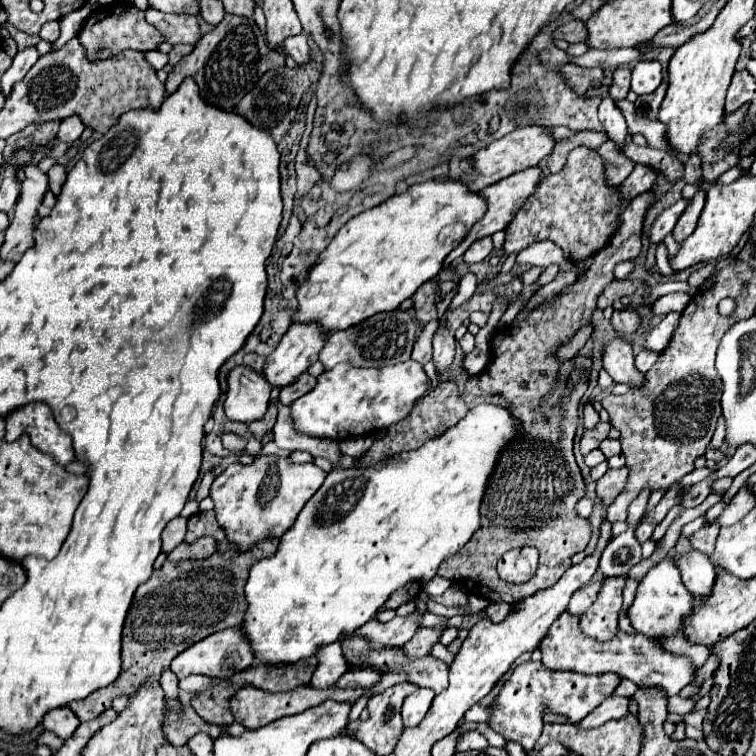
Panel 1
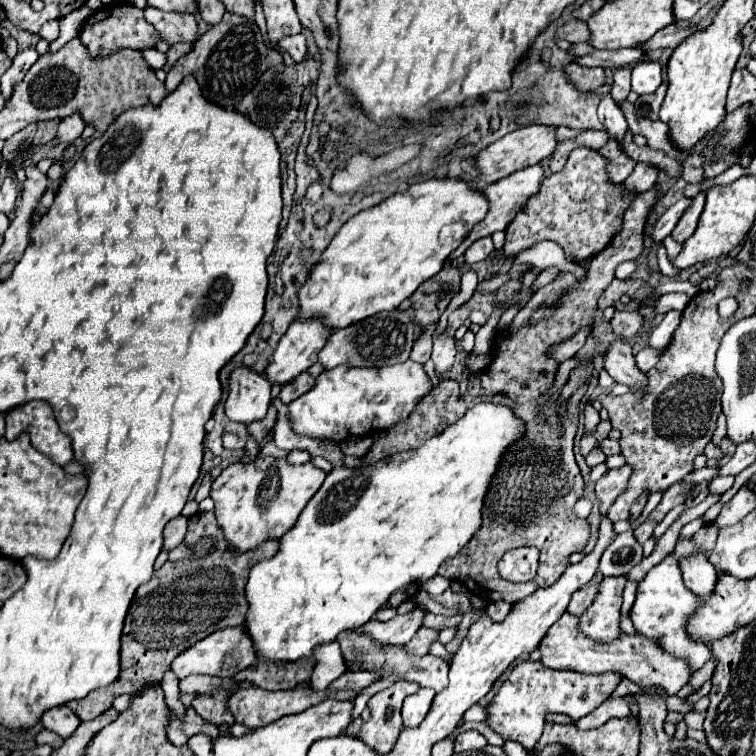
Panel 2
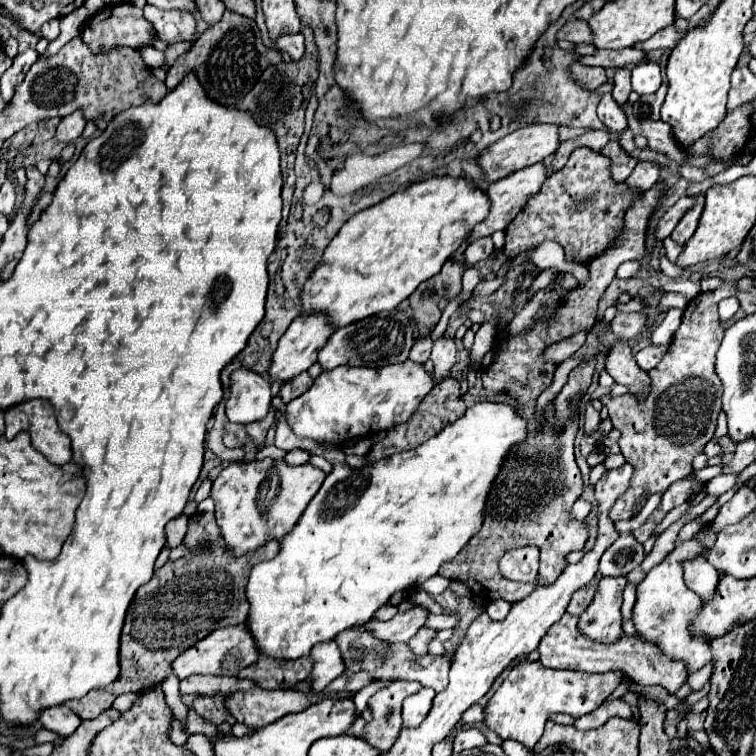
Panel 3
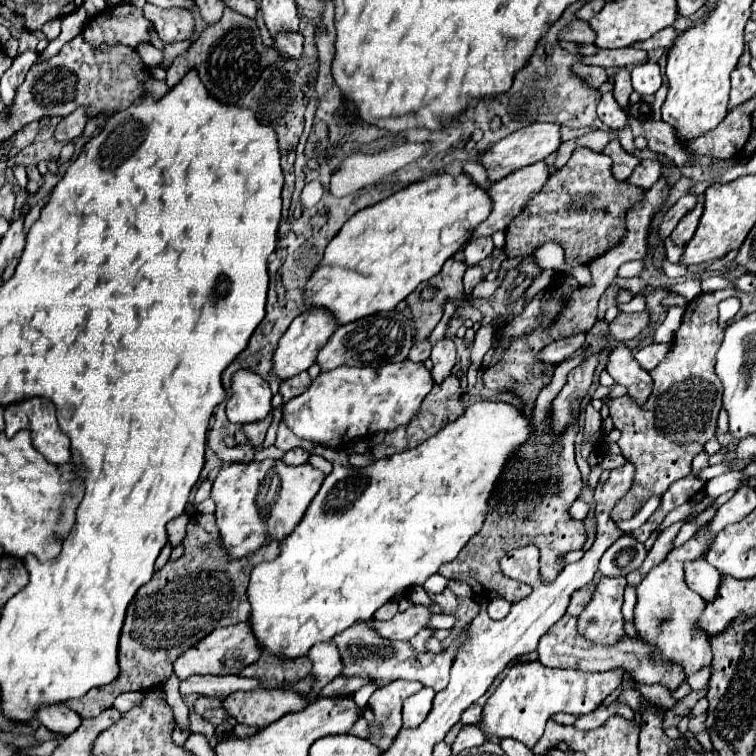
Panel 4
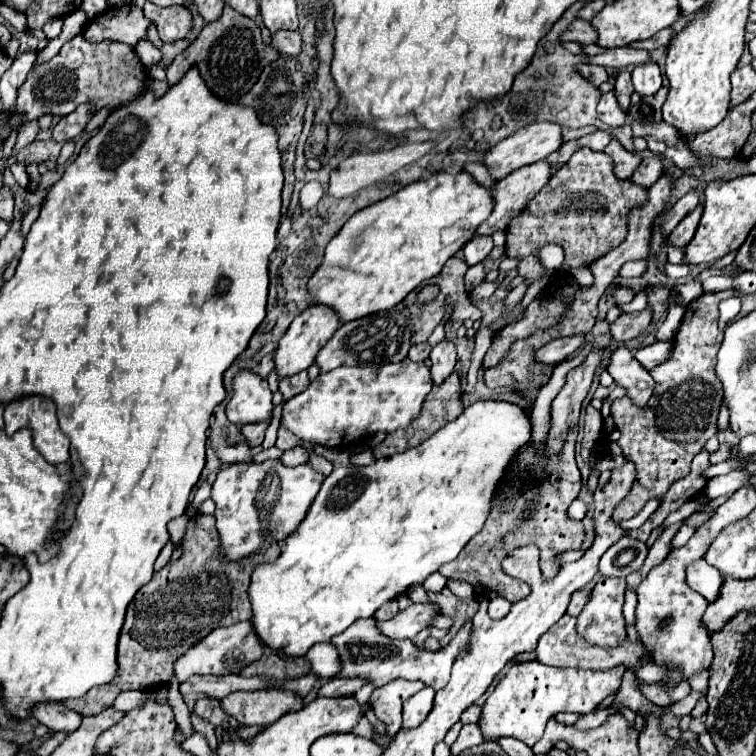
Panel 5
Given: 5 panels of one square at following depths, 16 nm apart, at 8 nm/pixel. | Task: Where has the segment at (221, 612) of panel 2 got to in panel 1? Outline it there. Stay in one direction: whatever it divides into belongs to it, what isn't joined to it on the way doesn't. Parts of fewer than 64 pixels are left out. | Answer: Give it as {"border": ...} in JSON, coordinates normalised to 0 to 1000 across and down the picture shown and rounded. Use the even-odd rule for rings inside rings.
{"border":[[[262,677],[249,688],[249,704],[243,717],[259,717],[267,709],[286,712],[286,730],[267,741],[238,741],[217,743],[201,765],[183,775],[177,794],[172,799],[164,836],[161,836],[161,889],[151,905],[122,915],[111,926],[93,929],[93,939],[106,950],[106,955],[124,952],[130,944],[148,934],[148,926],[161,918],[177,918],[193,899],[212,899],[214,889],[225,884],[225,876],[243,862],[249,854],[262,847],[288,836],[294,831],[317,828],[325,812],[323,775],[328,757],[339,741],[360,735],[368,728],[368,714],[344,717],[341,725],[333,725],[317,733],[296,709],[288,696],[283,677]]]}

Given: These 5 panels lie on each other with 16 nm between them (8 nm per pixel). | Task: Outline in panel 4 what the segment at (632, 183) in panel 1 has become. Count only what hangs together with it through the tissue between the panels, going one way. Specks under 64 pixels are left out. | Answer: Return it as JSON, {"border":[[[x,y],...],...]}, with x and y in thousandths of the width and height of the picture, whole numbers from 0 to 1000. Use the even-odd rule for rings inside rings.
{"border":[[[854,209],[841,220],[841,225],[831,235],[831,241],[857,251],[873,235],[873,230],[876,230],[876,214],[870,209]]]}

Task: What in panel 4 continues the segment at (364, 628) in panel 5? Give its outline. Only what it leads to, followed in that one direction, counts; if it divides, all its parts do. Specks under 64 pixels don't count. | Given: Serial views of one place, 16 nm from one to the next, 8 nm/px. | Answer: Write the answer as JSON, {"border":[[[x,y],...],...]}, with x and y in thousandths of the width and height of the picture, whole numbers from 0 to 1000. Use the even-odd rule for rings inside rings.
{"border":[[[481,820],[481,825],[466,825],[466,831],[460,831],[460,836],[452,836],[450,841],[439,844],[439,849],[450,860],[450,870],[452,870],[452,878],[455,878],[455,886],[452,886],[450,894],[481,892],[481,894],[489,897],[489,902],[495,902],[500,907],[508,907],[521,897],[553,899],[561,907],[574,910],[577,915],[585,913],[593,905],[598,873],[603,870],[603,862],[619,847],[616,844],[619,828],[606,839],[606,844],[593,857],[587,857],[582,865],[571,865],[571,862],[545,862],[545,852],[540,847],[534,847],[534,849],[529,849],[529,847],[503,847],[503,841],[497,841],[497,836],[492,836],[492,823],[495,820]]]}

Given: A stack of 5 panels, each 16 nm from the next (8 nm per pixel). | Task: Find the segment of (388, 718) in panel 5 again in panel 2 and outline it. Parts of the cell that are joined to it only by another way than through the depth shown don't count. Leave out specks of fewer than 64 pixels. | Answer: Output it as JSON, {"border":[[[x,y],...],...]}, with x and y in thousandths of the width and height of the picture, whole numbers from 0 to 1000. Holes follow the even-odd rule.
{"border":[[[529,899],[513,907],[511,913],[495,918],[487,926],[492,950],[479,960],[476,979],[492,987],[500,997],[516,995],[532,966],[532,950],[529,950],[532,929],[537,921],[548,918],[550,913],[556,913],[556,905]]]}

